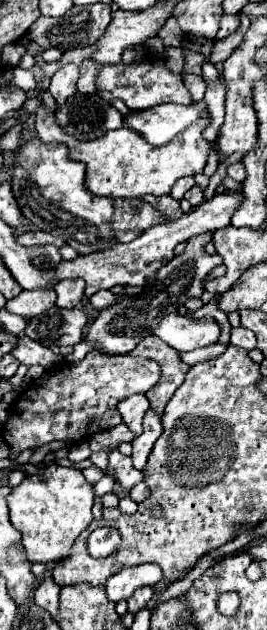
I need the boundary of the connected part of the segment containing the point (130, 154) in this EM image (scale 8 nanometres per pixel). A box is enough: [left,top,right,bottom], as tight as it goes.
[36,104,210,198]

